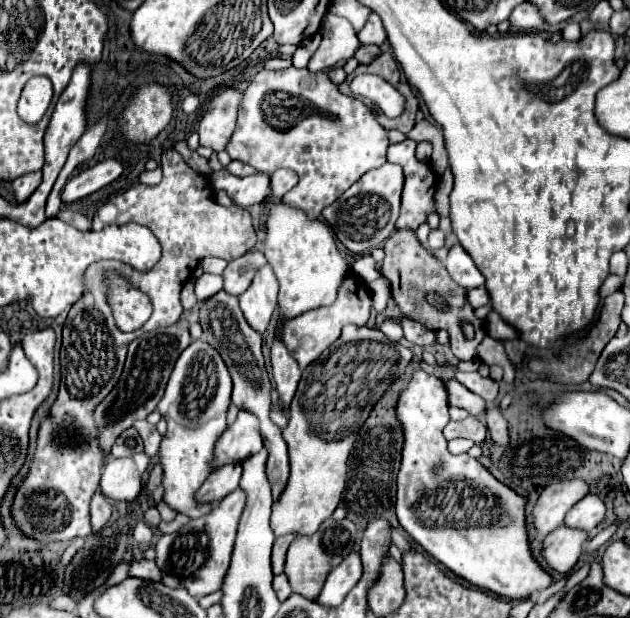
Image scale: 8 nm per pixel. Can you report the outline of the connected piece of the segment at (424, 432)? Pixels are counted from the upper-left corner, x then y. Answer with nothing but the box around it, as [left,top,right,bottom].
[395,369,551,601]

